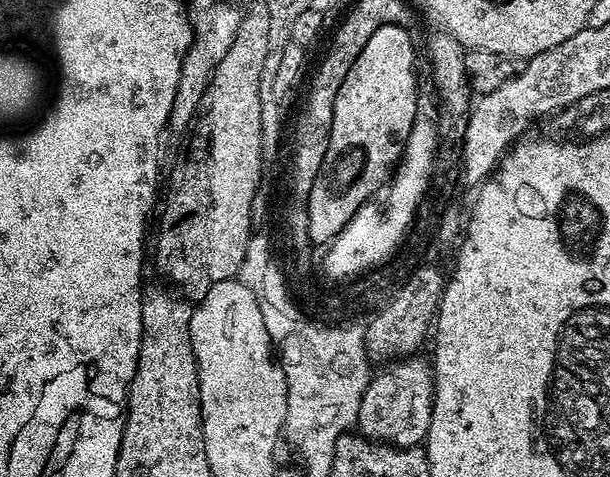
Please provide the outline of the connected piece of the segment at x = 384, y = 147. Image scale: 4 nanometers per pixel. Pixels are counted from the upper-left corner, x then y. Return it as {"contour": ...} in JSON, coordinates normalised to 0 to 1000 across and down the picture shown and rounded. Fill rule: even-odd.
{"contour":[[[633,52],[611,65],[552,191],[539,308],[503,409],[503,486],[511,507],[536,509],[551,497],[582,444],[636,386],[661,327],[690,208],[680,180],[684,94],[664,63],[661,52]]]}

